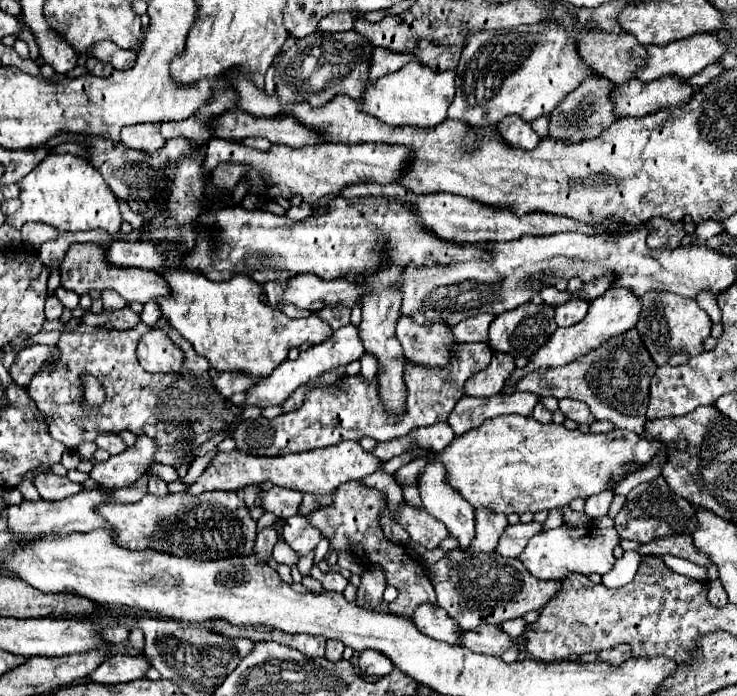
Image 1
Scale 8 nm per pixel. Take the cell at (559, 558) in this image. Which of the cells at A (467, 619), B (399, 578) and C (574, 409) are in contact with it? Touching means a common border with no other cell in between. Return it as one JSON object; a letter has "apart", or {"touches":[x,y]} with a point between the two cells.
{"A":{"touches":[535,575]},"B":"apart","C":"apart"}

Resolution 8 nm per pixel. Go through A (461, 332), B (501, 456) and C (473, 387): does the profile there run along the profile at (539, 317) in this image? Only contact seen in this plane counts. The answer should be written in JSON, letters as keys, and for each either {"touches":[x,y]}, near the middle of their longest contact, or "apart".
{"A":{"touches":[487,330]},"B":"apart","C":{"touches":[505,352]}}

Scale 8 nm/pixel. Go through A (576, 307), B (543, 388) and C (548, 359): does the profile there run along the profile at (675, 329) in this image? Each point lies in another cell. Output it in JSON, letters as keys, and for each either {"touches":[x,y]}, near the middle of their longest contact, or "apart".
{"A":"apart","B":{"touches":[646,347]},"C":{"touches":[640,312]}}

